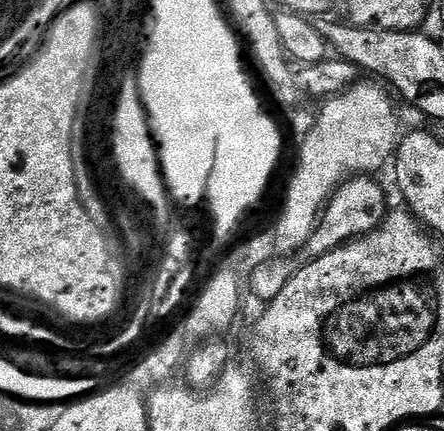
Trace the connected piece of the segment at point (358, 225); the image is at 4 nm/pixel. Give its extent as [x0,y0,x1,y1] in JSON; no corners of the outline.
[296,176,388,264]

